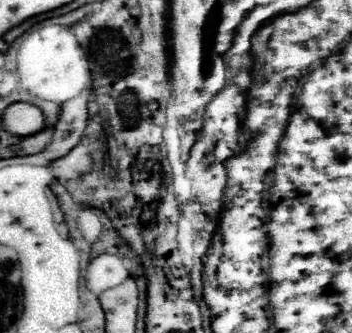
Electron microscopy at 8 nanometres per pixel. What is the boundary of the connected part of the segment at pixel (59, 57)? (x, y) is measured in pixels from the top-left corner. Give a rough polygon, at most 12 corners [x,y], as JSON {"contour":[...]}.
{"contour":[[47,25],[17,51],[21,85],[59,105],[91,89],[71,27]]}

